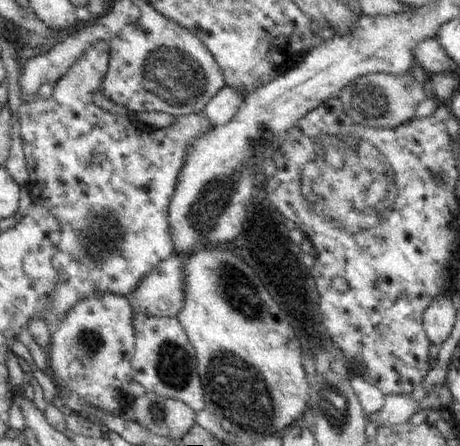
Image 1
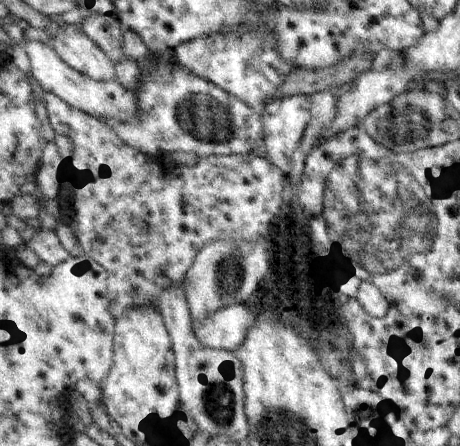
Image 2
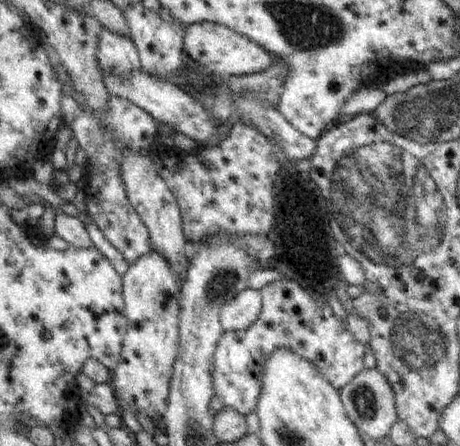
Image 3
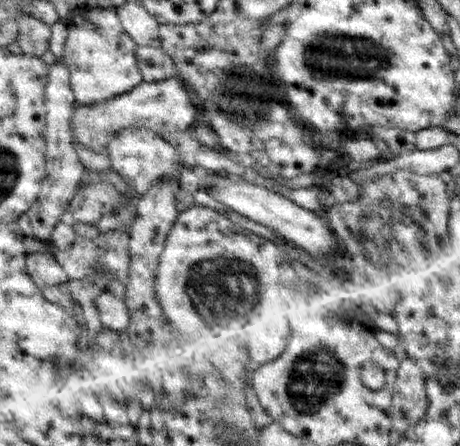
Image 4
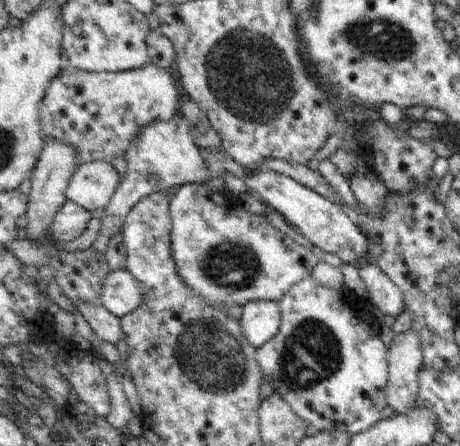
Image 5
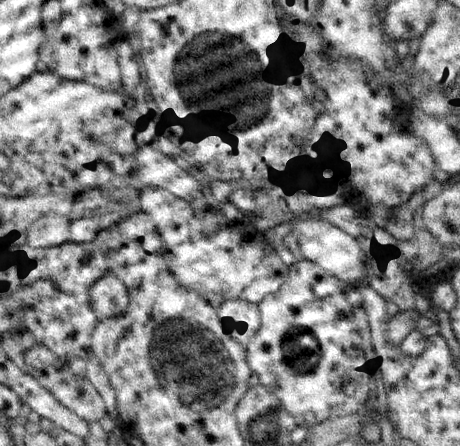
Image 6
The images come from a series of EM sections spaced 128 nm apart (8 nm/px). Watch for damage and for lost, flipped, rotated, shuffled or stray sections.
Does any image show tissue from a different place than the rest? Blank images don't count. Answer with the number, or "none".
none

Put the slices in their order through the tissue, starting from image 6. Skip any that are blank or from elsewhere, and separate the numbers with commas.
6, 5, 4, 3, 2, 1

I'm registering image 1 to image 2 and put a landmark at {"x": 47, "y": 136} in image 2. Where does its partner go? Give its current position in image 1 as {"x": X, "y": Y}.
{"x": 20, "y": 91}

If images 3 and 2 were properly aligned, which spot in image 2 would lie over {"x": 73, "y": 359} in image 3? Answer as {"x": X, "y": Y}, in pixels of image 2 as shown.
{"x": 75, "y": 385}

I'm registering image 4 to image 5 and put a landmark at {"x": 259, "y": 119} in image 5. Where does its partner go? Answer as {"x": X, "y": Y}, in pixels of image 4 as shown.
{"x": 259, "y": 141}

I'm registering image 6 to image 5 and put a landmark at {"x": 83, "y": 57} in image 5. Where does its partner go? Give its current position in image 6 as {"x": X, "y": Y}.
{"x": 53, "y": 64}

